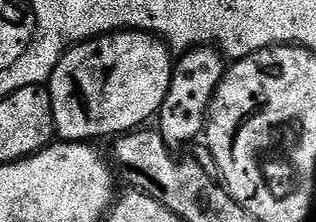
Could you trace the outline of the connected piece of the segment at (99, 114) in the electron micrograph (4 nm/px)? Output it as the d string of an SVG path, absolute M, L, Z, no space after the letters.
M111 31L108 35L98 35L69 47L50 74L48 84L57 138L62 141L98 141L94 139L102 139L105 135L117 137L149 124L146 122L157 116L164 105L164 97L168 97L173 72L174 59L169 46L148 31Z

